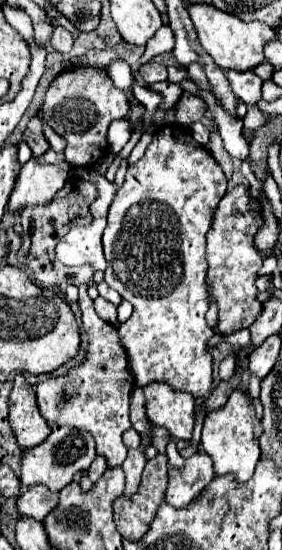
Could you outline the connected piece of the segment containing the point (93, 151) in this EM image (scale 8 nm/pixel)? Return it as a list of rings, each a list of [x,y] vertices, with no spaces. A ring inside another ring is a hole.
[[[78,65],[56,75],[56,79],[50,83],[46,91],[44,107],[42,107],[44,123],[48,123],[58,135],[64,135],[64,139],[68,141],[64,149],[66,161],[76,167],[92,165],[104,155],[108,147],[106,141],[108,125],[114,119],[124,119],[128,111],[130,111],[130,103],[126,93],[114,87],[112,79],[104,69],[90,65]]]

